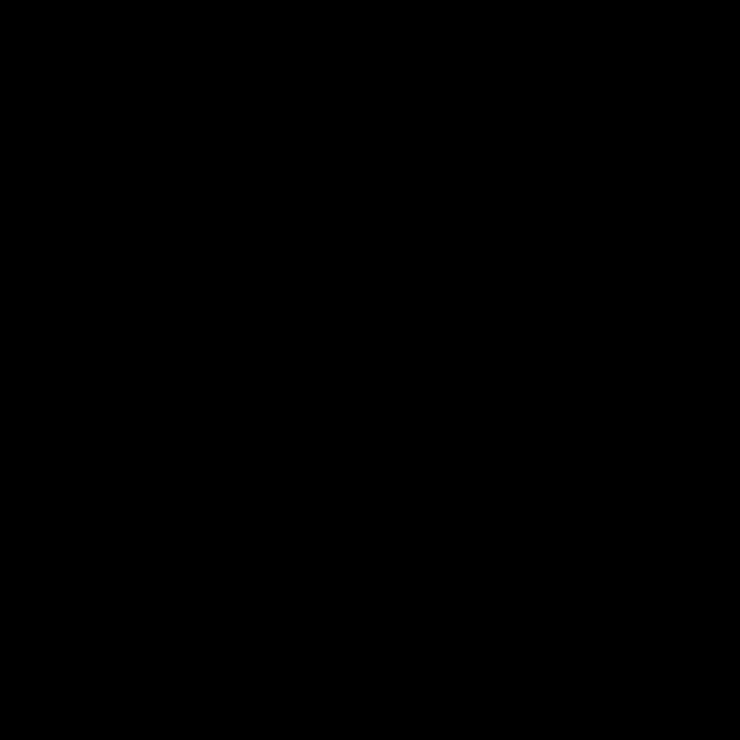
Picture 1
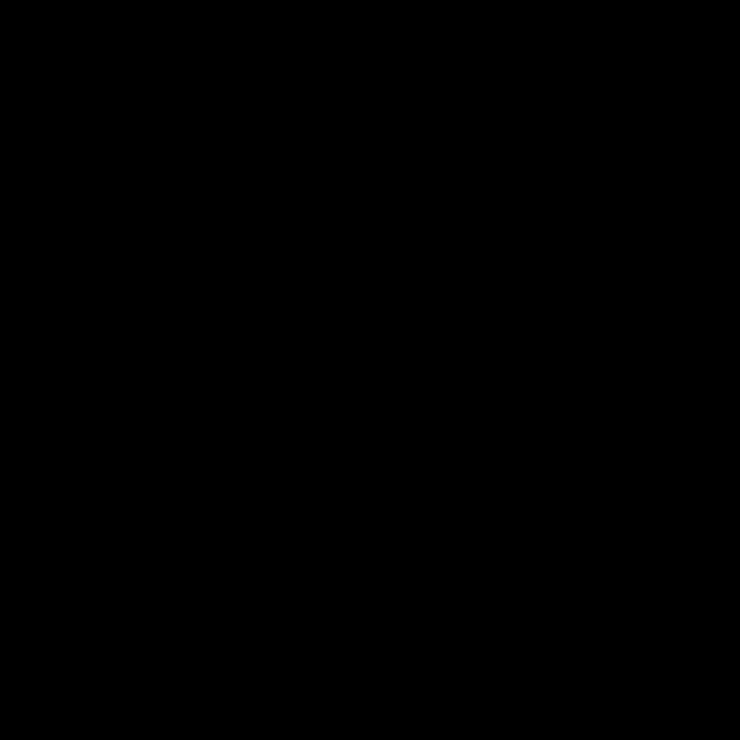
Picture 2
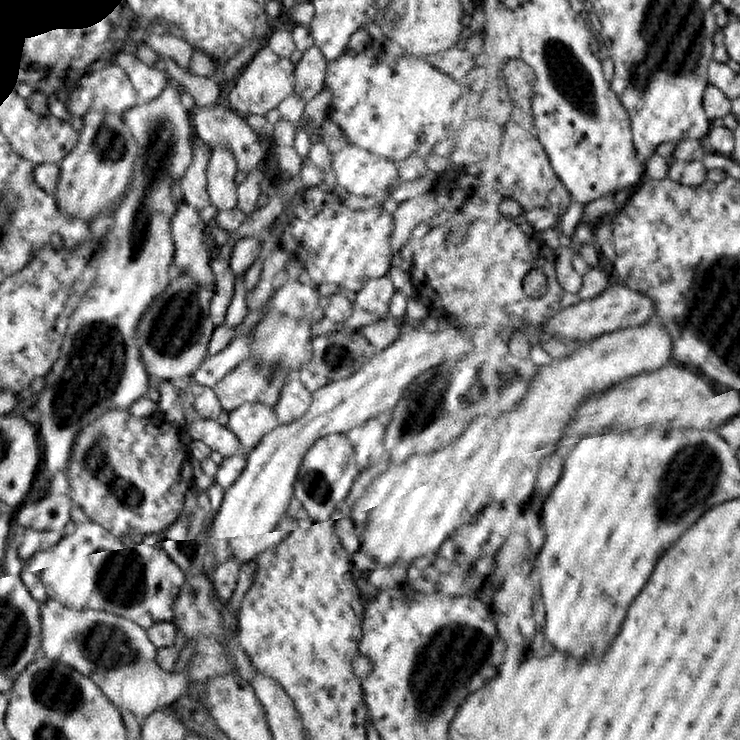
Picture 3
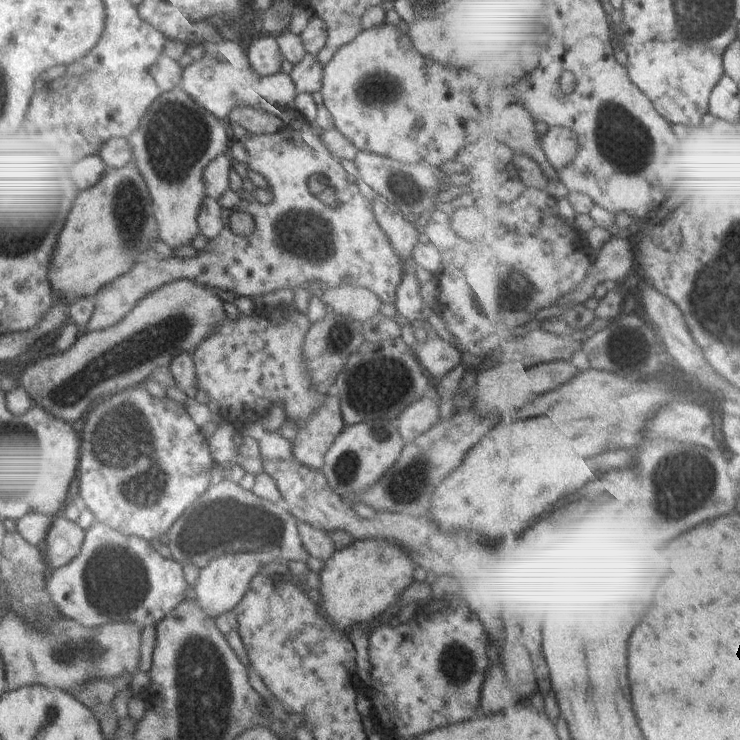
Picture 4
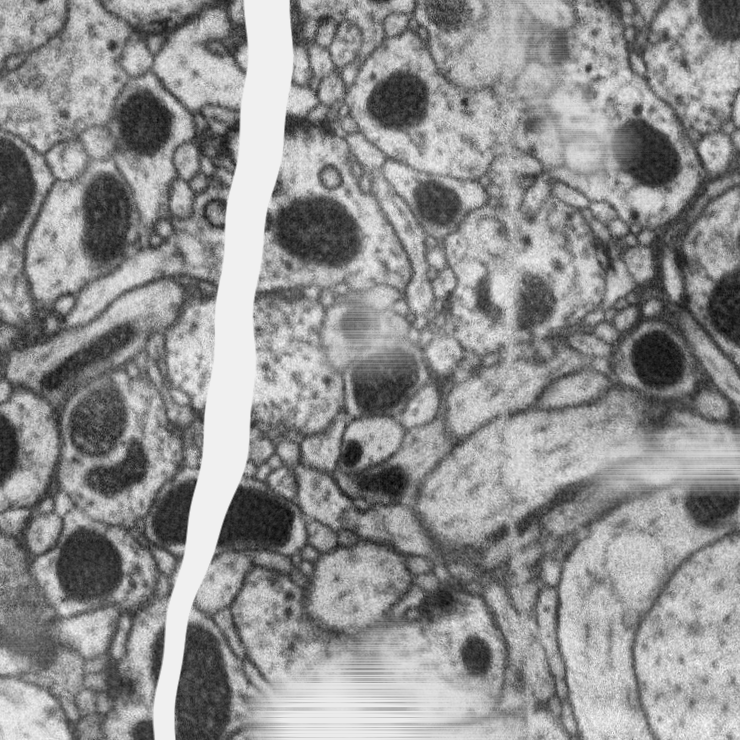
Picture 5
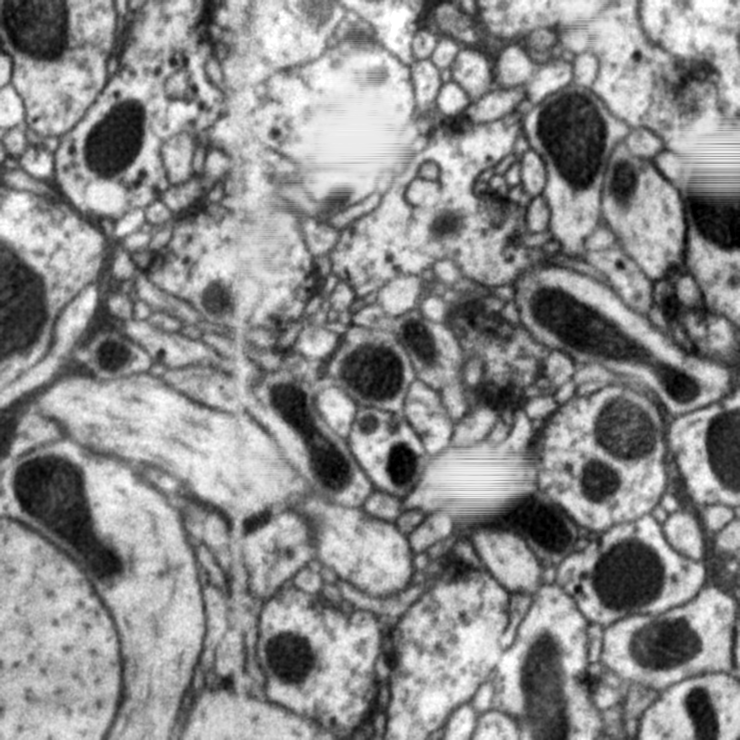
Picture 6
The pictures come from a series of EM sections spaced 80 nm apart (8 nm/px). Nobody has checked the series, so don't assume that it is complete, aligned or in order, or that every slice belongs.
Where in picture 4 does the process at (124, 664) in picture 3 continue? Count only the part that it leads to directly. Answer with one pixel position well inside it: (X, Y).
(67, 656)

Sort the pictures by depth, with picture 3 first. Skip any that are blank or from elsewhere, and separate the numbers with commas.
3, 6, 4, 5

